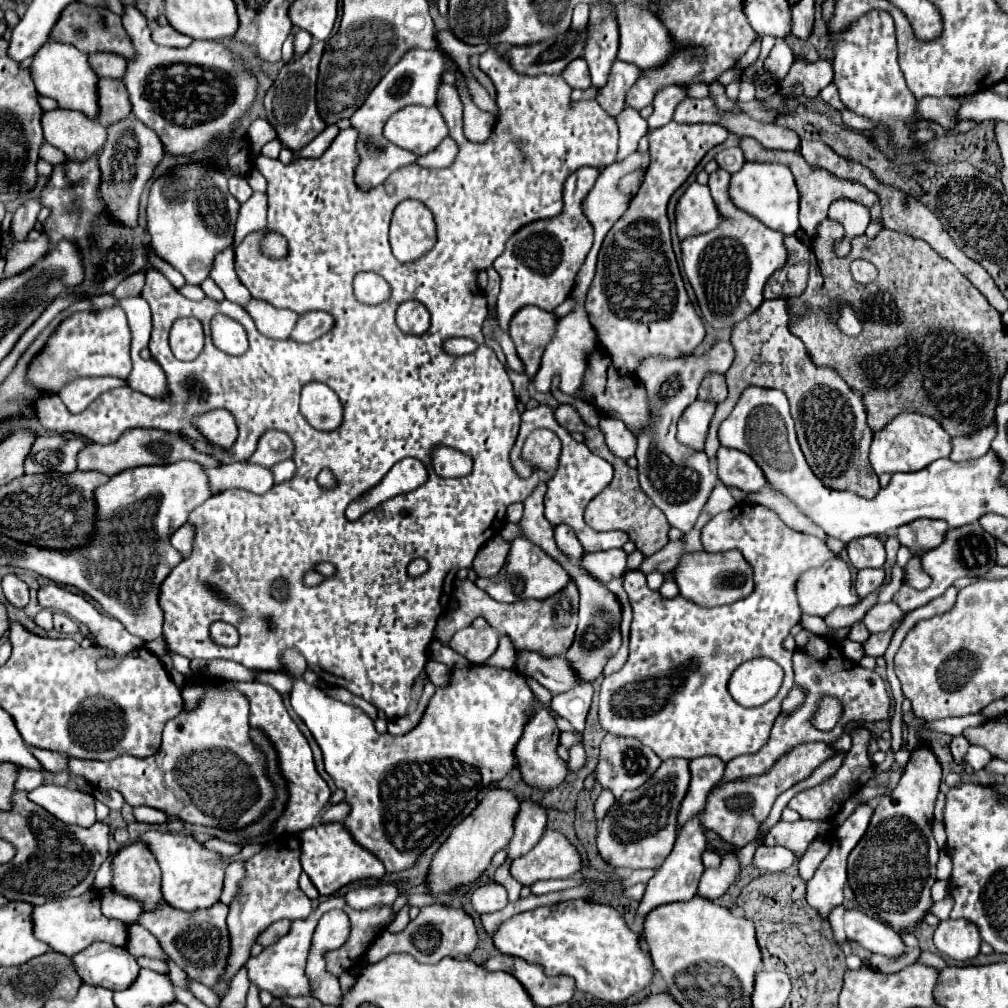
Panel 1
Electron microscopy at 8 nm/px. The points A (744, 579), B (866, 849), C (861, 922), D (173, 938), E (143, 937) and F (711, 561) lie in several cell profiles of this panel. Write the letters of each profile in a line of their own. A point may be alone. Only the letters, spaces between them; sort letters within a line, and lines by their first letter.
A F
B
C
D
E

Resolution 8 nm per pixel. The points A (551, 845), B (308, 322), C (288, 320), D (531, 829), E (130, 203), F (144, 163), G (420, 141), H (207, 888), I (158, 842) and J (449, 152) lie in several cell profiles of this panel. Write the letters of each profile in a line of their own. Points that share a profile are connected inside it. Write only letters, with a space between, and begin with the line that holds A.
A
B
C
D
E F
G
H I
J

